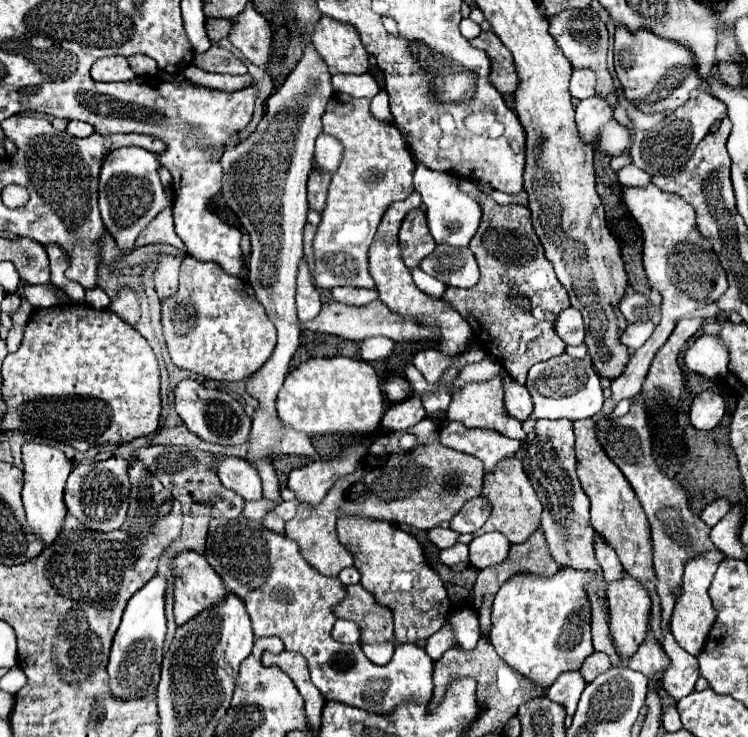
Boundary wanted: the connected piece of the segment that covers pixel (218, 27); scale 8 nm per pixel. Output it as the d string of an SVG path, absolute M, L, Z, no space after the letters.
M208 18L206 20L206 28L208 28L208 36L212 42L218 42L220 38L228 36L230 28L232 28L232 18Z

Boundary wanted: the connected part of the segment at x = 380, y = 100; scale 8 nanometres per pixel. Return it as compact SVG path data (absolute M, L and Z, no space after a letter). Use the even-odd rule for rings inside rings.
M382 90L378 92L372 100L370 100L370 112L376 120L380 122L386 122L386 124L392 124L392 112L390 112L390 106L388 106L388 94Z

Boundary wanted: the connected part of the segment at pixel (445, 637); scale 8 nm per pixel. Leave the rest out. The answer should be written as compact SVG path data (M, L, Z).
M444 624L442 630L438 630L432 638L426 640L424 650L426 650L426 654L428 654L434 662L440 660L440 656L452 646L452 634L450 634L450 632L452 632L452 630L448 628L448 624Z

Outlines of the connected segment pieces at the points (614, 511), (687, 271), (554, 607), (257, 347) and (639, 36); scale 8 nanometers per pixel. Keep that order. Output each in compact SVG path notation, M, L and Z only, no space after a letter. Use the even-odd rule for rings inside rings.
M592 418L576 420L574 422L574 434L576 434L576 470L578 478L582 482L582 490L592 502L592 526L598 534L610 542L624 566L624 570L644 582L650 598L652 598L652 630L660 638L660 600L656 594L656 574L652 564L652 542L650 542L650 526L646 520L646 514L640 506L640 500L636 498L632 486L620 472L620 468L606 456L598 436L596 436L596 422Z
M648 184L644 188L622 188L622 192L624 192L624 202L630 214L636 218L636 222L642 228L644 270L646 270L650 286L662 294L662 306L660 306L662 318L654 334L644 342L642 348L638 348L632 354L624 374L612 380L610 388L612 388L614 406L624 398L634 398L642 390L642 384L646 380L654 354L658 352L658 348L666 344L680 316L686 316L698 308L704 308L706 304L716 302L728 290L726 272L720 266L718 256L714 254L708 240L700 236L696 228L694 208L690 204L686 204L678 196L662 192L654 184Z
M560 568L550 578L512 576L496 594L492 606L490 642L498 656L544 692L562 672L572 672L594 652L590 636L590 606L584 592L592 572Z
M186 256L180 266L180 286L176 296L162 300L162 326L172 362L178 368L196 372L210 380L236 382L250 378L264 366L276 346L276 328L268 320L262 304L256 300L252 286L242 278L226 274L218 264L200 262L192 256Z
M620 24L616 26L614 40L614 66L618 80L622 82L626 98L642 112L674 112L690 98L690 92L702 84L702 76L696 72L694 56L688 48L684 48L684 44L656 36L646 28L628 32L628 28L620 28Z

